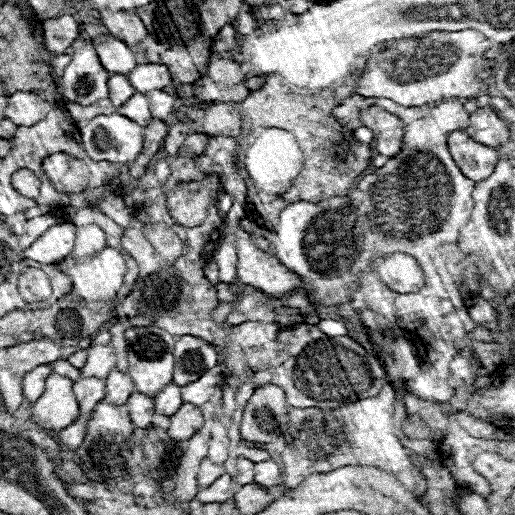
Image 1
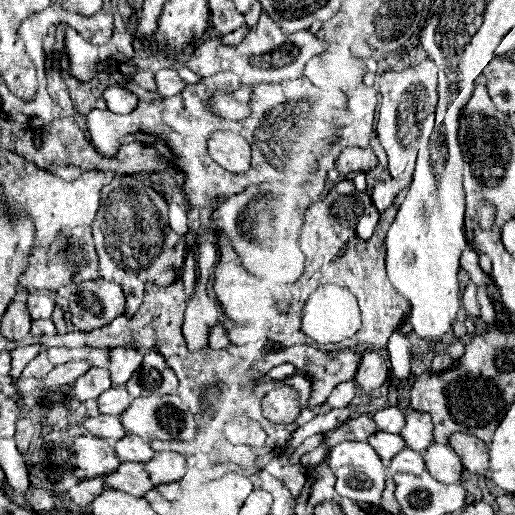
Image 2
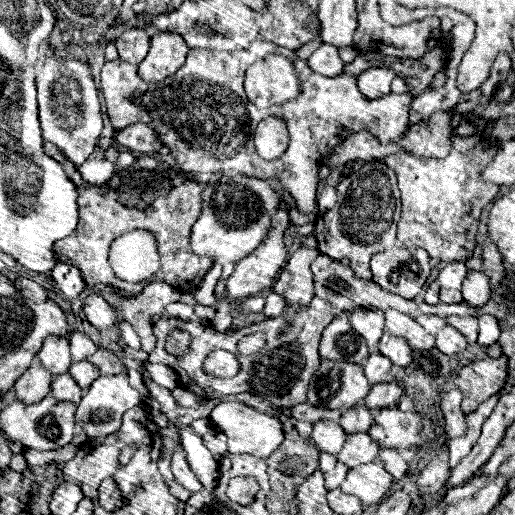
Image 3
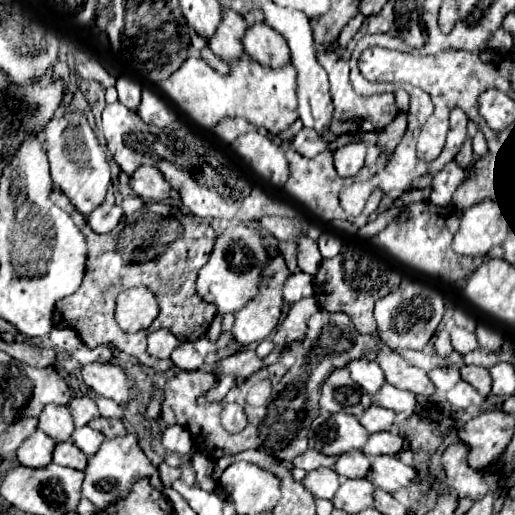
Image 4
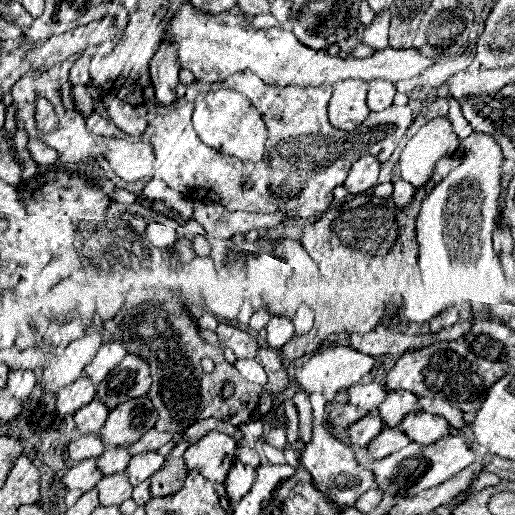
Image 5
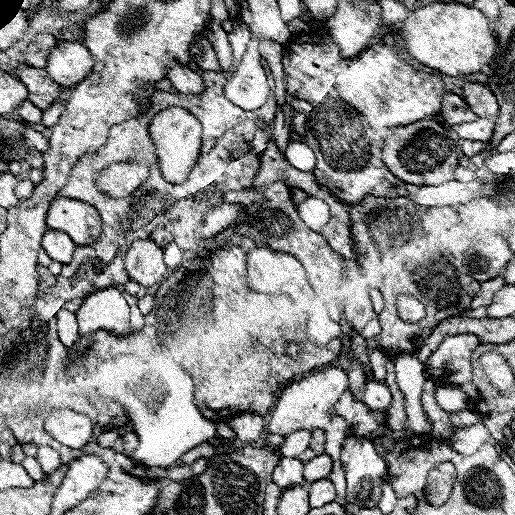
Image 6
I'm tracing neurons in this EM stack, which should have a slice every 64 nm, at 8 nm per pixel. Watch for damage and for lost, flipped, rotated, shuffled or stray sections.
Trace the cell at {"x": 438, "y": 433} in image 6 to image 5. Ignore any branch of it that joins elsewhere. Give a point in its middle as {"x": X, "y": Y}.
{"x": 249, "y": 457}

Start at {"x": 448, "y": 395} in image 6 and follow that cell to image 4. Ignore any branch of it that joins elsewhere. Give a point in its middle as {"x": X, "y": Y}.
{"x": 210, "y": 509}

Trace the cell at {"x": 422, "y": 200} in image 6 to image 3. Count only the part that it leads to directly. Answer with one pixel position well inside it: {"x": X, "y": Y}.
{"x": 405, "y": 326}

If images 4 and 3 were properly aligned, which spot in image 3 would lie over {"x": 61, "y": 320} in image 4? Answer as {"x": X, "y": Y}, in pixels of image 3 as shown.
{"x": 60, "y": 260}

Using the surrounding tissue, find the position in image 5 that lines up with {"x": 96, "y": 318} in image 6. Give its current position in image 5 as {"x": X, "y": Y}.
{"x": 432, "y": 147}

